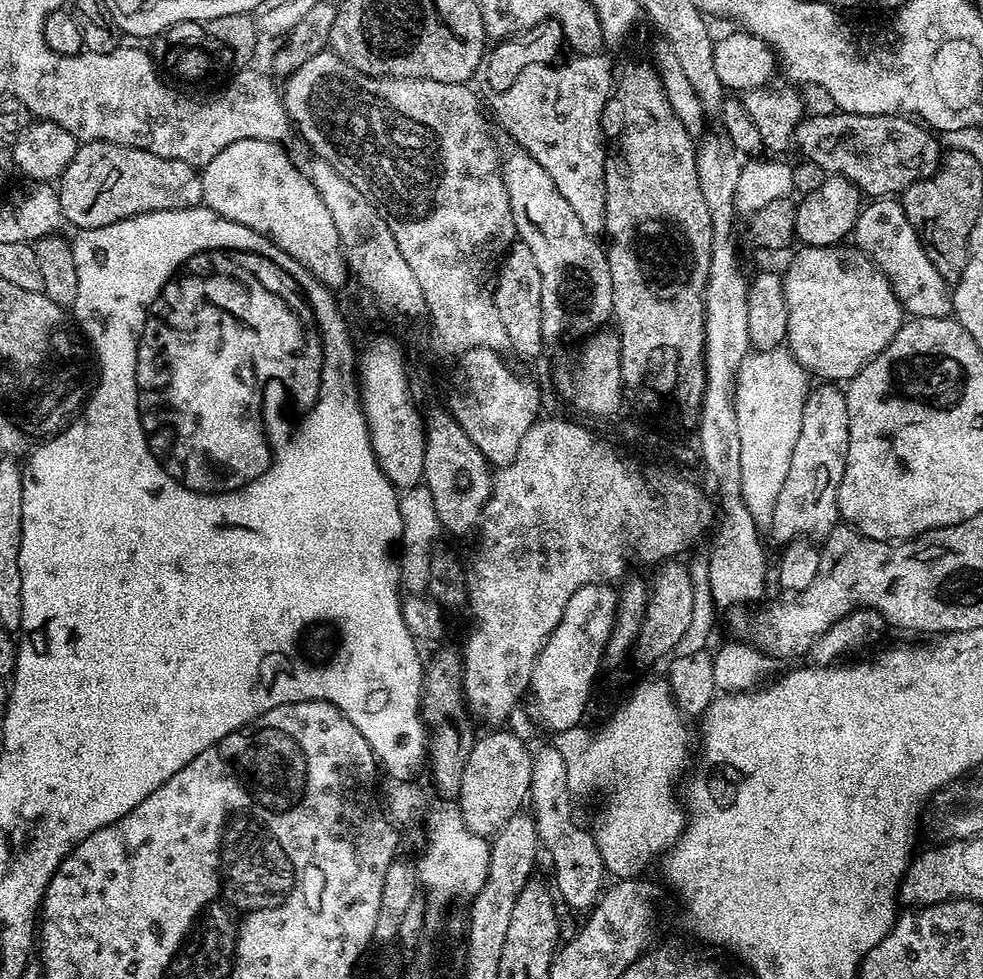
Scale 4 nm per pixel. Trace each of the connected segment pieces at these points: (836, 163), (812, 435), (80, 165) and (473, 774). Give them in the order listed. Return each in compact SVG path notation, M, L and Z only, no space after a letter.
M837 110L833 116L811 115L809 118L802 119L795 129L794 144L796 148L800 147L805 161L811 162L820 172L824 171L824 174L846 177L860 189L865 197L896 198L911 184L918 184L921 180L930 180L937 175L942 164L942 151L940 152L940 144L935 138L937 139L927 127L921 126L915 119L903 114L899 116L855 116L849 112Z
M832 382L817 383L804 399L800 433L790 454L790 470L771 501L772 536L780 546L801 538L823 541L840 520L838 486L848 449L848 397L836 388L839 387Z
M97 140L84 142L77 147L76 157L58 181L61 214L68 224L73 224L73 229L83 230L105 228L117 224L119 220L128 220L147 212L176 212L179 208L199 208L204 198L200 177L201 173L186 162L158 158L146 150Z
M492 730L488 736L480 739L468 750L461 778L460 789L456 793L457 809L463 818L463 824L476 836L491 838L500 832L502 826L515 816L523 803L527 801L530 778L532 777L532 755L529 748L514 734L500 732L504 730Z

